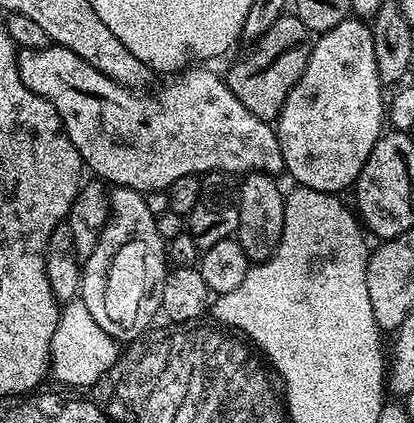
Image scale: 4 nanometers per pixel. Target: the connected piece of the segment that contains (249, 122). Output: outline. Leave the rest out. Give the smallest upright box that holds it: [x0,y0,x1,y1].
[16,44,284,192]

